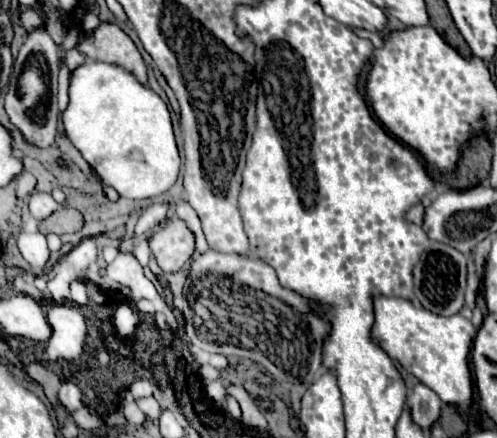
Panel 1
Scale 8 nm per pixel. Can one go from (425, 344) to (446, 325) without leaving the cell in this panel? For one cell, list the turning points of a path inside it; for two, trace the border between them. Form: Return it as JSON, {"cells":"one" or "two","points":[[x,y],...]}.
{"cells":"one","points":[[436,335]]}

